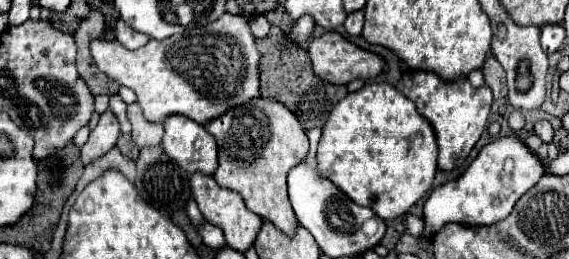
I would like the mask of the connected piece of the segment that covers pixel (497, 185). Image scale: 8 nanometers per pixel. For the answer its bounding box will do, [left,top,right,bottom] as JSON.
[424,136,544,240]

